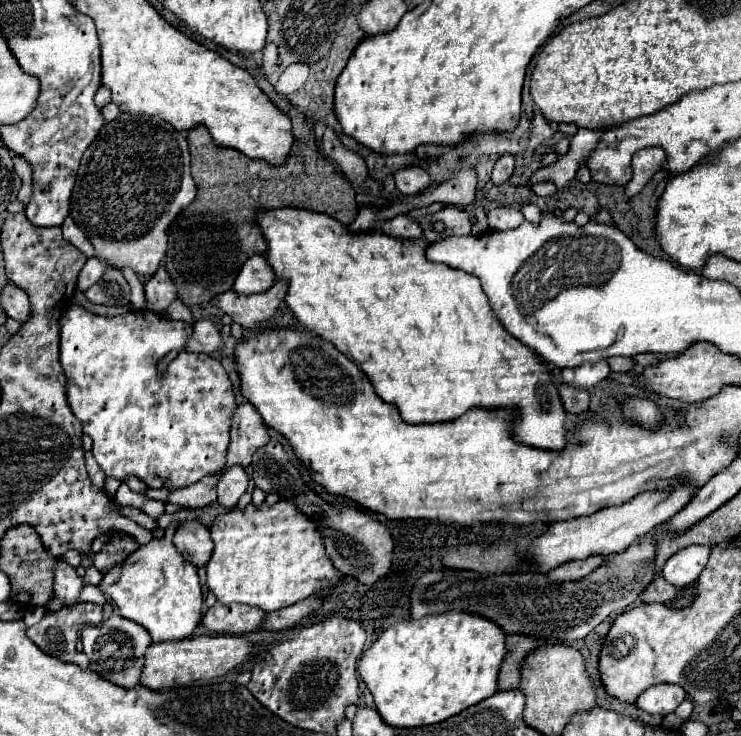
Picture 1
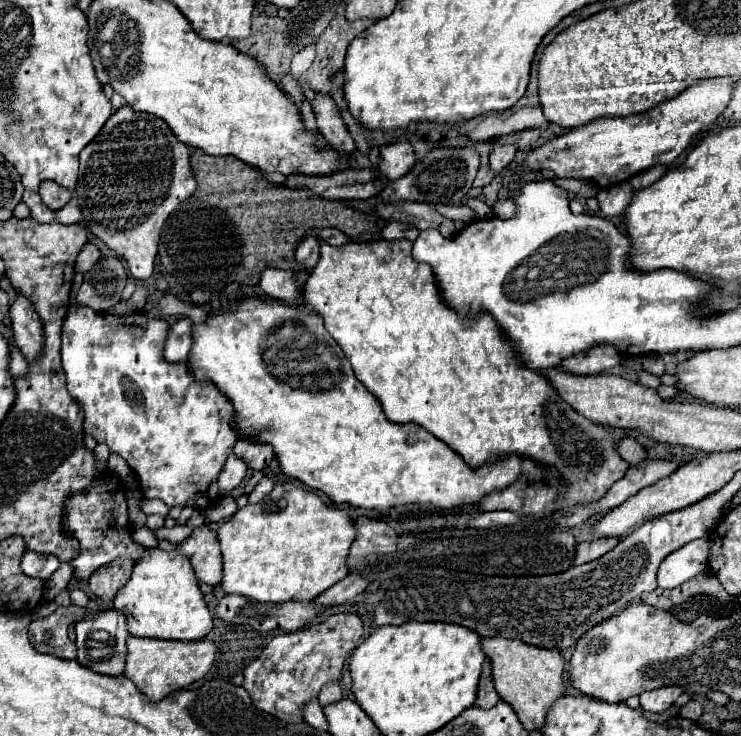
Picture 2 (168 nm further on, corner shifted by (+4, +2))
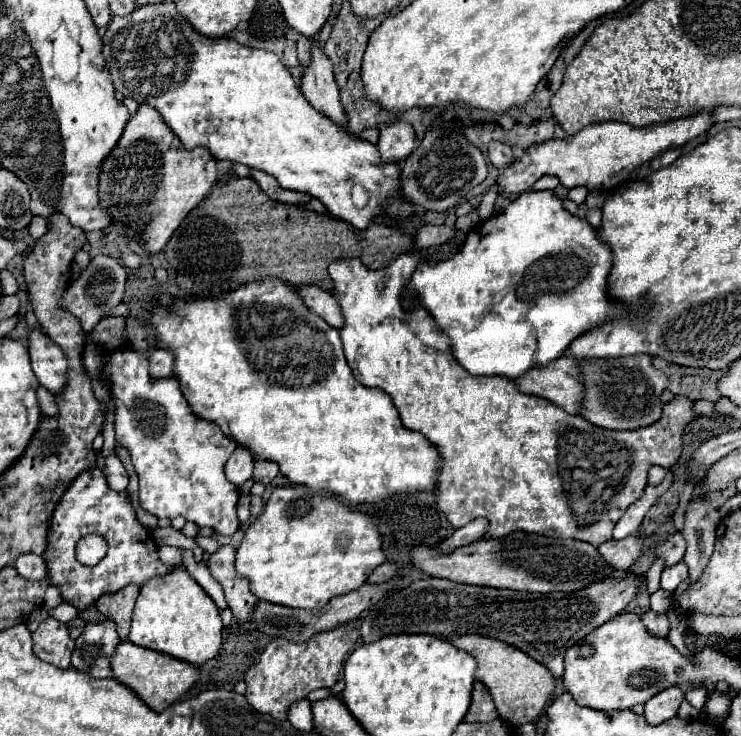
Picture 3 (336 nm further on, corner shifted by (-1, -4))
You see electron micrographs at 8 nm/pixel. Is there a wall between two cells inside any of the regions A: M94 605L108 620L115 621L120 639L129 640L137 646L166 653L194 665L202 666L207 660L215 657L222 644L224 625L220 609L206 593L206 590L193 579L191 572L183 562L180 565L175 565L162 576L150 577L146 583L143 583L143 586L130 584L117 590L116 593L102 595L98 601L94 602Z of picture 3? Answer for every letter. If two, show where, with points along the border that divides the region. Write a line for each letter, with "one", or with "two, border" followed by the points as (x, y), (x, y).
A: two, border (139, 587), (133, 604), (127, 639)

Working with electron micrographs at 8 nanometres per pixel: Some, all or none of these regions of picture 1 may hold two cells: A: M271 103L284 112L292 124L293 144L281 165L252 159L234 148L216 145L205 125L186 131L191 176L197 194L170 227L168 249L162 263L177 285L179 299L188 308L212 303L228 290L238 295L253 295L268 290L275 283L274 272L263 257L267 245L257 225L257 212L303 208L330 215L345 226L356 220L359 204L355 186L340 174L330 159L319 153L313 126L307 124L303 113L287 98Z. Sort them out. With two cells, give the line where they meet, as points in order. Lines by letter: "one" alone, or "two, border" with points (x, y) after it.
A: two, border (262, 254), (254, 253), (239, 268), (230, 287), (231, 289)

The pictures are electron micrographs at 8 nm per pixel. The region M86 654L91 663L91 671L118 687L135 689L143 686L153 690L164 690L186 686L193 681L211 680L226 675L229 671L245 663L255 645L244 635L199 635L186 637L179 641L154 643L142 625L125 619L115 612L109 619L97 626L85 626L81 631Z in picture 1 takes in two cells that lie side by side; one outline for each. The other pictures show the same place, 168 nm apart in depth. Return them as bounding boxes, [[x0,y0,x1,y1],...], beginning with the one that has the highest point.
[[81,612,153,689],[141,634,255,690]]

